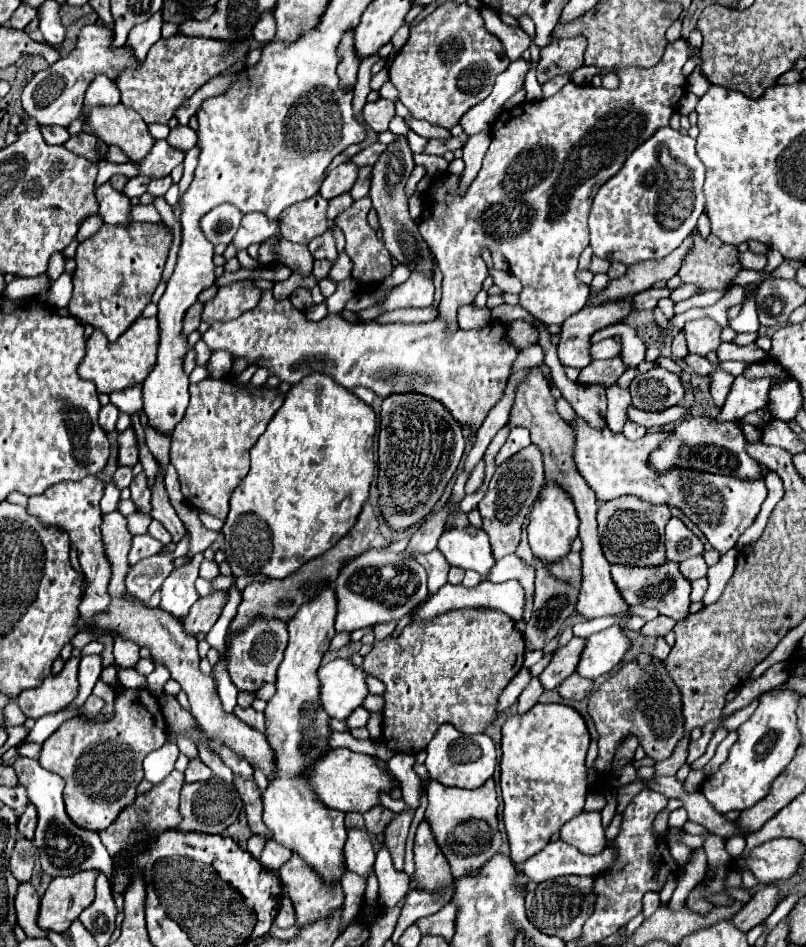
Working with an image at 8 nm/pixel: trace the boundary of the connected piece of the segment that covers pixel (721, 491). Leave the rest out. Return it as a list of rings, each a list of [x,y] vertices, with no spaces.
[[[576,417],[576,465],[580,475],[592,487],[600,501],[610,501],[620,495],[634,495],[650,503],[666,503],[668,507],[678,507],[684,515],[694,521],[710,545],[718,553],[730,551],[738,537],[754,523],[760,507],[768,495],[764,479],[762,481],[740,481],[736,477],[712,475],[692,469],[672,469],[664,475],[656,475],[648,467],[648,455],[658,447],[666,433],[644,435],[638,441],[628,441],[624,435],[612,435],[610,429],[596,431]]]

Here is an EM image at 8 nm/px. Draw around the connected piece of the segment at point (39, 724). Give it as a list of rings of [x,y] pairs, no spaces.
[[[68,709],[68,711],[60,711],[54,715],[44,715],[40,719],[36,719],[34,729],[30,731],[30,735],[26,737],[26,741],[34,741],[34,743],[44,743],[64,721],[82,715],[82,709]]]

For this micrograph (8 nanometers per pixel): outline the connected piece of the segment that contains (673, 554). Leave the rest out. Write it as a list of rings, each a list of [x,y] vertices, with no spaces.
[[[672,517],[666,525],[666,557],[668,561],[682,563],[688,557],[700,555],[704,551],[702,541],[678,519]]]

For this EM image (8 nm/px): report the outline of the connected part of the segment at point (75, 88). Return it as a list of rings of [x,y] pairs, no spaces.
[[[86,25],[80,31],[78,37],[78,45],[76,49],[64,57],[58,59],[54,65],[50,65],[48,69],[38,71],[32,81],[28,83],[28,87],[24,87],[22,91],[22,107],[24,111],[38,123],[38,125],[58,125],[58,127],[70,127],[72,121],[78,119],[80,111],[82,111],[82,101],[84,101],[84,91],[88,87],[88,83],[92,81],[92,77],[96,73],[104,73],[108,75],[112,81],[116,81],[116,77],[128,69],[128,67],[138,67],[140,63],[132,57],[132,53],[124,47],[120,49],[110,49],[110,41],[112,41],[114,33],[104,27],[104,25]]]

